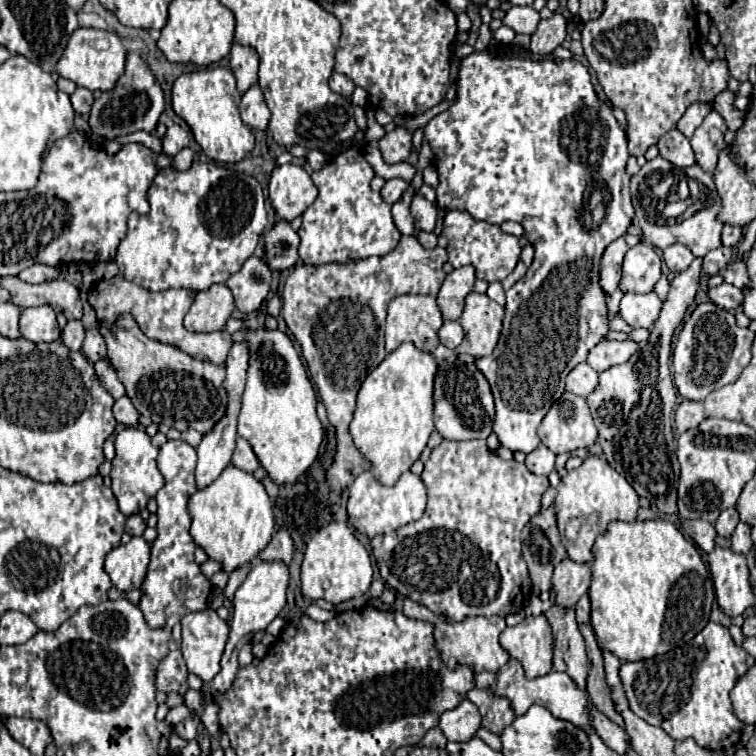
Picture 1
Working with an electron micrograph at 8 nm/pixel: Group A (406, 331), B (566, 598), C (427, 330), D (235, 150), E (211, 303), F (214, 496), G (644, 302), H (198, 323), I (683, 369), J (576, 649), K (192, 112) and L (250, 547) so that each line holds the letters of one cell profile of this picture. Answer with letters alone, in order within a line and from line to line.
A C
B
D K
E H
F L
G
I
J

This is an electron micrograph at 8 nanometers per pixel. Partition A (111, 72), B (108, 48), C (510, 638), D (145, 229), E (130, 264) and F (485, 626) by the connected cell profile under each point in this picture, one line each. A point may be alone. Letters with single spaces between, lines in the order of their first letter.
A B
C
D E
F

